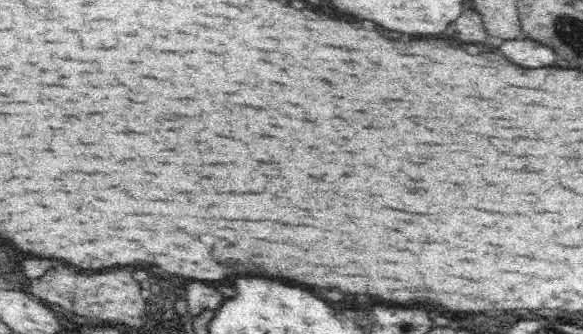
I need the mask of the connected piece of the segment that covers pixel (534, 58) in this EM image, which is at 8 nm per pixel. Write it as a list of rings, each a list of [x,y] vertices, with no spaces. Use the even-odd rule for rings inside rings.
[[[528,37],[517,41],[505,41],[501,45],[501,53],[509,61],[515,61],[515,65],[523,65],[525,69],[541,69],[555,65],[555,53]]]

